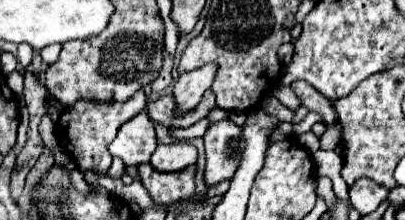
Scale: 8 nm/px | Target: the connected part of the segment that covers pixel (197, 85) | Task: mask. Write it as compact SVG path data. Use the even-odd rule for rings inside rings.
M210 63L180 75L180 79L174 83L174 99L178 103L180 113L186 113L200 103L204 91L212 87L216 71L218 71L218 65Z

